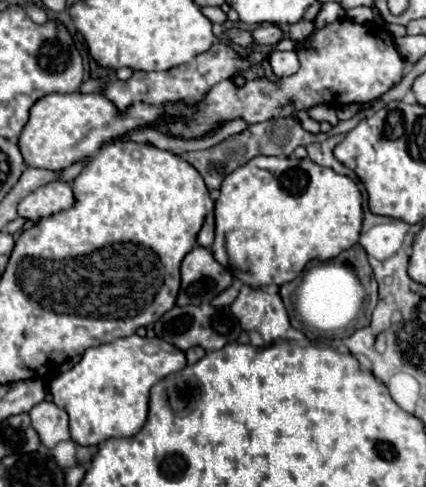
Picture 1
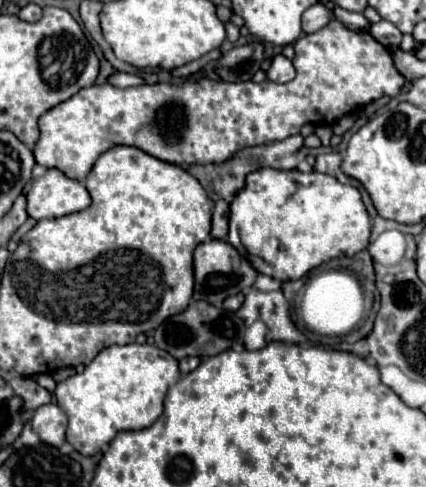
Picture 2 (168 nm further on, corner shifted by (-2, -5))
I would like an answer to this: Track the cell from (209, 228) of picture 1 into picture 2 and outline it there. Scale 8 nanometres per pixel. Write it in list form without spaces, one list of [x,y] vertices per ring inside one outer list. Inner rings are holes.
[[[218,200],[212,214],[212,236],[226,240],[228,236],[228,220],[230,220],[230,204],[226,200]]]

